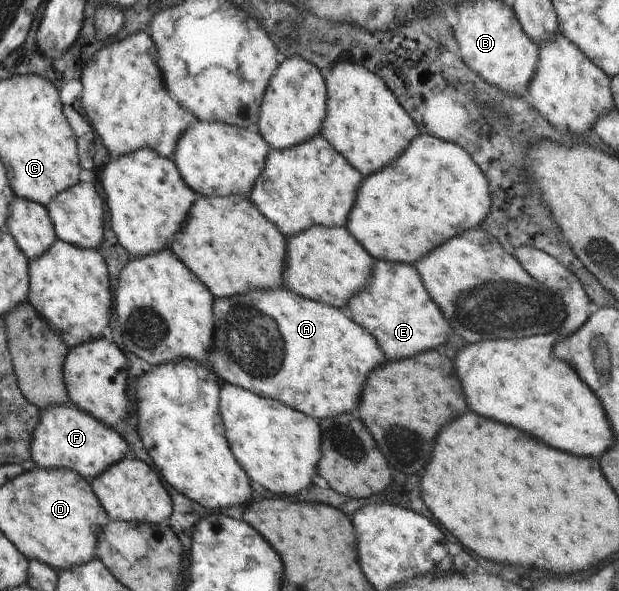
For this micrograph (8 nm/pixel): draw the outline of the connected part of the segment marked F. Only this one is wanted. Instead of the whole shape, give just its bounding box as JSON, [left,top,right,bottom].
[30,402,129,481]

